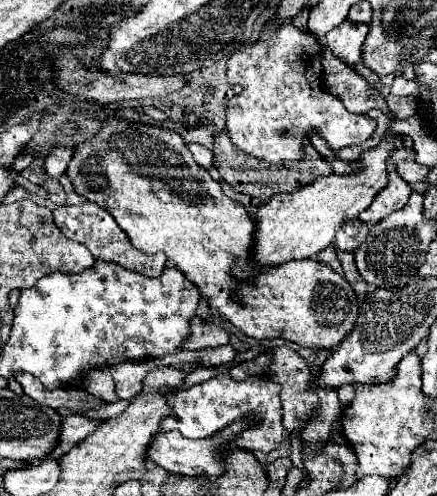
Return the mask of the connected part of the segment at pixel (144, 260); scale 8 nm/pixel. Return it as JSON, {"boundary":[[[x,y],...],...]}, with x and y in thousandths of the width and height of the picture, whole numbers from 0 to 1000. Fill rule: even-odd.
{"boundary":[[[208,407],[176,411],[176,415],[135,415],[135,419],[121,423],[121,440],[126,440],[126,452],[135,456],[135,464],[153,480],[195,492],[217,524],[272,532],[272,536],[281,536],[281,540],[291,540],[300,548],[314,548],[323,556],[336,556],[336,560],[359,560],[359,556],[373,552],[378,524],[382,524],[378,512],[368,512],[368,508],[327,512],[314,500],[304,500],[304,492],[295,488],[291,472],[268,456],[259,435],[245,423],[236,423],[231,415],[208,411]]]}

